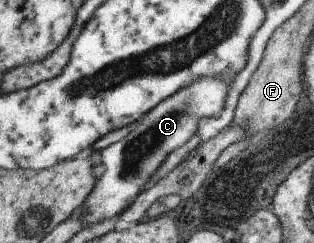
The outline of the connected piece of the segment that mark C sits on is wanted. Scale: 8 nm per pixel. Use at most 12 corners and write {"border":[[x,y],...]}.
{"border":[[236,74],[200,79],[100,151],[77,207],[109,219],[139,193],[197,119],[218,117]]}

